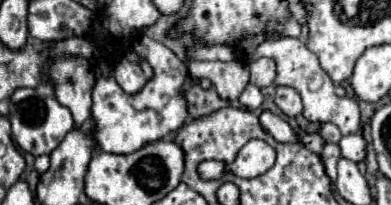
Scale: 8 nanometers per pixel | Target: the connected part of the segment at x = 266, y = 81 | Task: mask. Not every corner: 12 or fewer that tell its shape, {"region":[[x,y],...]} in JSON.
{"region":[[260,57],[248,65],[250,83],[274,85],[274,59]]}

